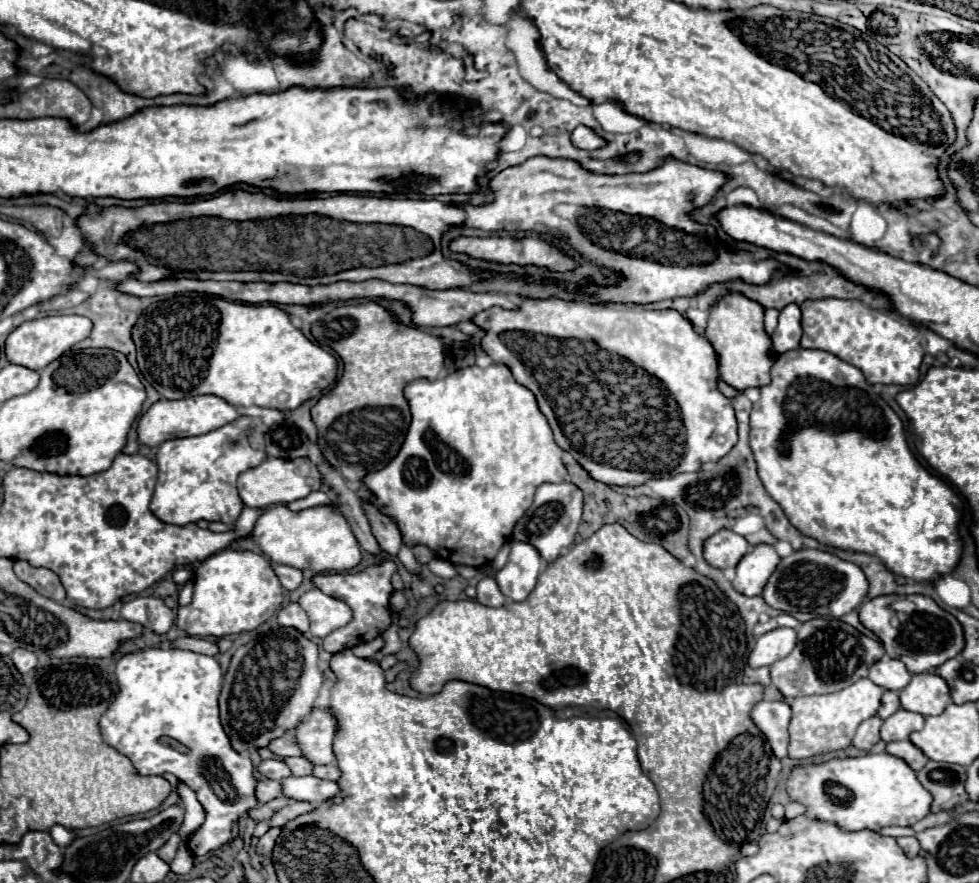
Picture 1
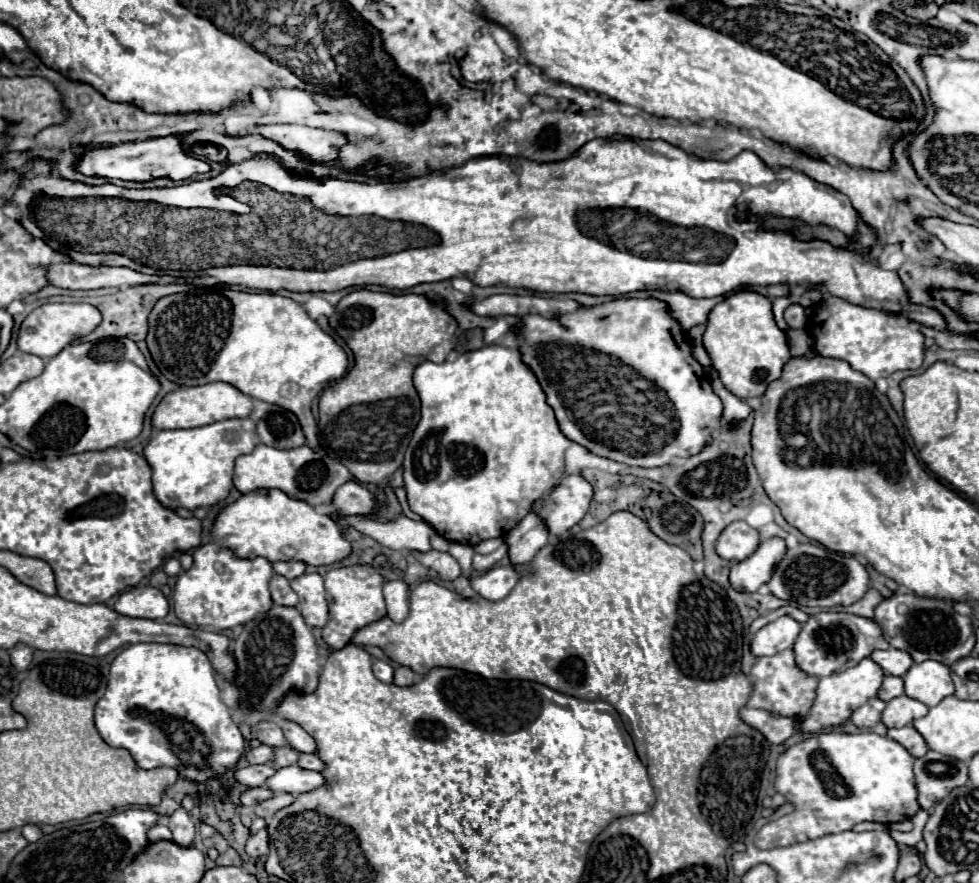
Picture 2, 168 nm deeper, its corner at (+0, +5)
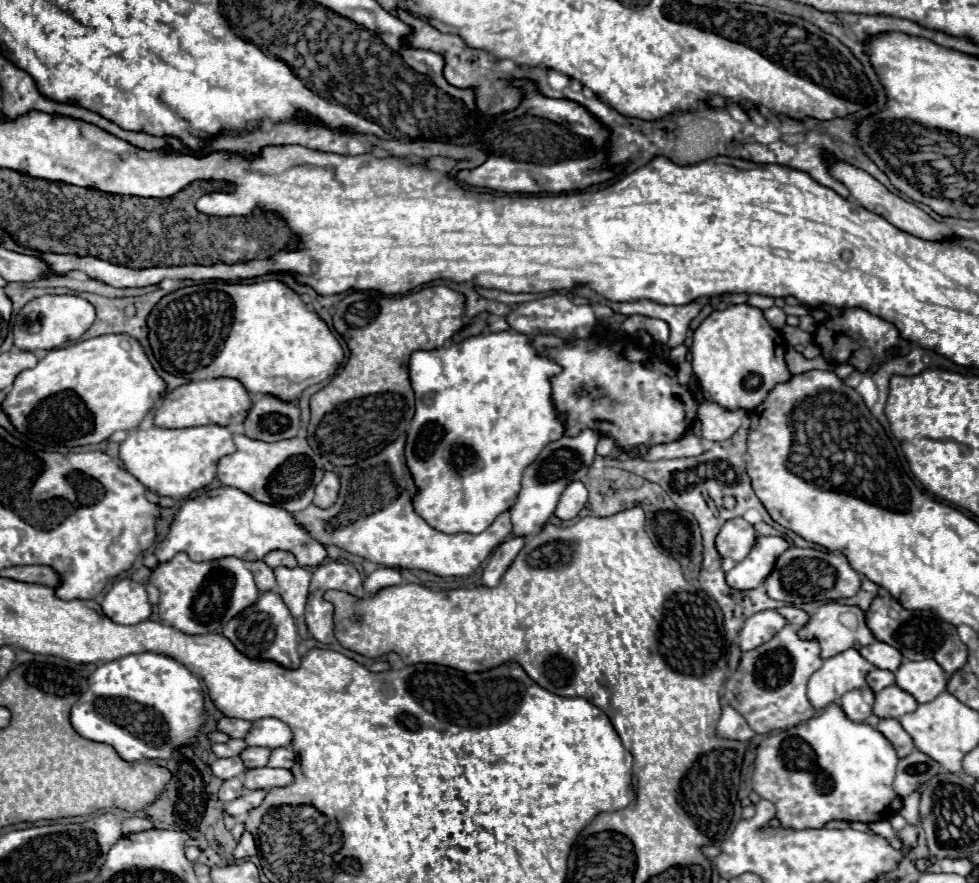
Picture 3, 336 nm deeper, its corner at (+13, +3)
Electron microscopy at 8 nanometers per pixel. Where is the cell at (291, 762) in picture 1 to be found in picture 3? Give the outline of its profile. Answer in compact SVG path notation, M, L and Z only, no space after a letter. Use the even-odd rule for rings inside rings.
M246 747L240 753L240 759L248 769L252 769L252 767L264 767L268 763L268 755L270 755L270 749L266 747Z

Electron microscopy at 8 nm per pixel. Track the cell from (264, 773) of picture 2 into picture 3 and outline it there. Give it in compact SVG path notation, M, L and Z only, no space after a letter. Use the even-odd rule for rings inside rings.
M222 757L222 759L216 759L212 765L210 765L212 773L220 779L232 779L232 777L240 777L246 767L244 763L240 763L240 757Z

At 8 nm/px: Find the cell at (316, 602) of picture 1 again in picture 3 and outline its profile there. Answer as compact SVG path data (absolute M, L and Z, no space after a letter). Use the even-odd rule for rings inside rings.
M276 567L274 575L278 583L276 593L284 599L294 617L302 617L308 601L308 585L312 573L304 567Z

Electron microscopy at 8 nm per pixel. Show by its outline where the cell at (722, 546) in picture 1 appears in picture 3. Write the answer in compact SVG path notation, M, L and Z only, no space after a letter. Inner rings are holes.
M736 517L720 529L716 537L716 549L720 551L722 557L732 557L740 561L752 549L752 545L756 543L756 537L758 537L756 529L742 517Z

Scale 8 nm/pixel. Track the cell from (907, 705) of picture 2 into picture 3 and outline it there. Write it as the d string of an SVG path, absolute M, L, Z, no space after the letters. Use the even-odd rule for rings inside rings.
M894 683L894 685L888 685L888 687L884 687L882 691L876 693L874 713L880 719L886 719L886 717L900 719L902 715L916 711L916 707L918 707L916 699Z

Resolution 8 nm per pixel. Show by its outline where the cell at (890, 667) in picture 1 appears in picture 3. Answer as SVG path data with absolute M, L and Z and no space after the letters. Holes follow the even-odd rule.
M876 641L872 645L866 645L866 647L860 649L860 653L864 655L864 659L868 659L878 669L896 671L902 663L900 651L896 651L892 645L884 643L884 641Z

